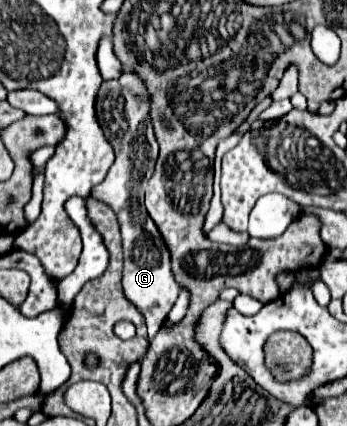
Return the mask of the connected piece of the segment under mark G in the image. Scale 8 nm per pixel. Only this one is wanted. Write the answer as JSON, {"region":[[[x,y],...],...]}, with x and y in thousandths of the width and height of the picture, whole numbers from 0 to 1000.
{"region":[[[363,162],[346,185],[300,190],[277,232],[277,270],[311,331],[329,345],[334,378],[317,392],[305,420],[271,439],[265,462],[317,481],[340,505],[357,566],[352,674],[369,707],[380,707],[421,744],[427,791],[438,796],[473,763],[490,721],[507,711],[519,669],[496,646],[490,589],[415,486],[415,444],[444,406],[444,387],[455,373],[455,336],[438,303],[432,218],[421,209],[421,195],[409,195],[409,185],[398,185],[398,176],[386,176],[386,167],[375,162]]]}

